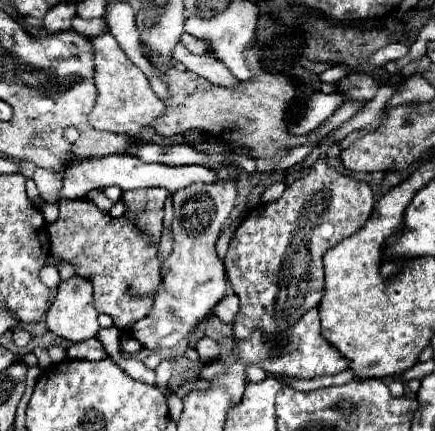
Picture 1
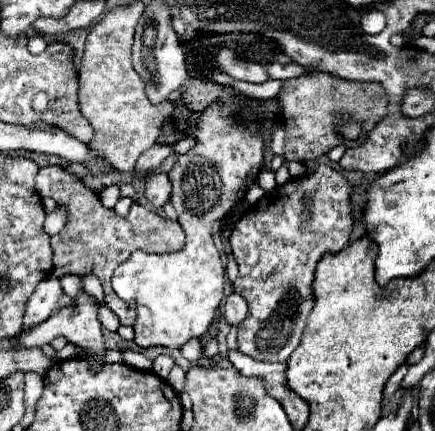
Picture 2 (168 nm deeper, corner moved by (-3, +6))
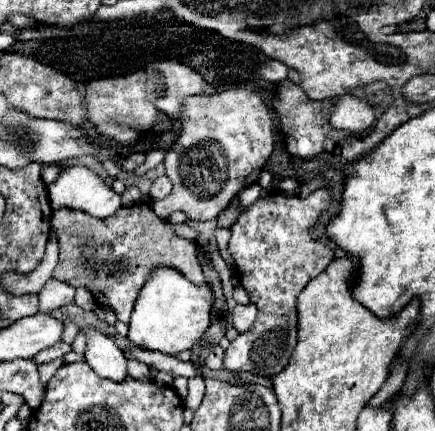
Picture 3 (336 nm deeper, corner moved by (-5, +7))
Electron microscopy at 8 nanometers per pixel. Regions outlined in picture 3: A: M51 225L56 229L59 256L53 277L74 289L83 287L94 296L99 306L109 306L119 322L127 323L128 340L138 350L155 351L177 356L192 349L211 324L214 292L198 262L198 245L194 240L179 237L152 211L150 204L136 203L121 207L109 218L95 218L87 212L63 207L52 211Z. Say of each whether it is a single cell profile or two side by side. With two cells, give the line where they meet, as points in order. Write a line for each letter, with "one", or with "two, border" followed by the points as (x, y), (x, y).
A: two, border (206, 283), (194, 283), (174, 267), (159, 264), (147, 274), (141, 285), (129, 323)

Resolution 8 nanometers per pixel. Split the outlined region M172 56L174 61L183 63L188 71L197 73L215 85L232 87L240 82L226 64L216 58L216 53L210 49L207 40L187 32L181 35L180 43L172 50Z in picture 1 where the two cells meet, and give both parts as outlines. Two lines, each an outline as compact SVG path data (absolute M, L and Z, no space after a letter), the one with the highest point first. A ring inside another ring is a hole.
M184 32L181 35L180 43L184 45L191 54L216 58L216 53L210 49L210 43L208 43L207 40L199 39Z
M181 43L175 45L172 56L174 61L183 63L188 71L197 73L197 75L204 77L204 79L215 85L232 87L240 82L222 60L212 56L191 54Z

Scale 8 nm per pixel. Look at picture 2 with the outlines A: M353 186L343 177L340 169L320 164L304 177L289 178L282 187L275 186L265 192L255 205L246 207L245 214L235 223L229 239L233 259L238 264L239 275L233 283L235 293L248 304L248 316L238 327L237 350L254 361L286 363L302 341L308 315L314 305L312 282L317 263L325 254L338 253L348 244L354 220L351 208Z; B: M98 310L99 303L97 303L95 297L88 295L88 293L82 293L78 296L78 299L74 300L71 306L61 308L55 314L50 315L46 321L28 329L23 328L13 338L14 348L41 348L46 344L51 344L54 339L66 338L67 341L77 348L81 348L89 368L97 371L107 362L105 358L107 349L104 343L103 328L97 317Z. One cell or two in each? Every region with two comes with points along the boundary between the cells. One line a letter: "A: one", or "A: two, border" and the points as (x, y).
A: one
B: one

